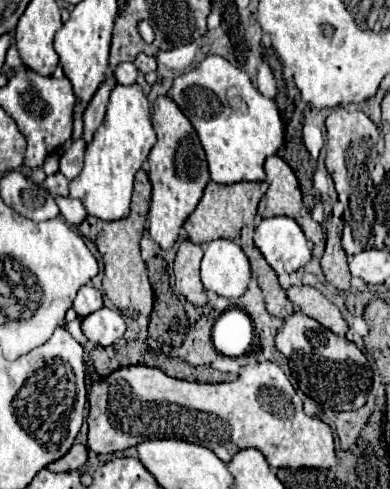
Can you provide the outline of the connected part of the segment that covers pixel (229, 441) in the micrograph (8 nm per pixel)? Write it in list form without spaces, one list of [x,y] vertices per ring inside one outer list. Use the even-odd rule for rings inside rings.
[[[253,280],[247,288],[247,292],[233,300],[233,306],[243,308],[255,324],[259,344],[261,344],[261,358],[271,362],[261,364],[249,364],[243,366],[239,372],[239,378],[229,384],[203,384],[203,382],[187,382],[179,378],[171,378],[159,368],[151,366],[127,366],[119,368],[113,374],[105,376],[103,380],[97,380],[91,386],[89,392],[89,448],[97,454],[111,454],[117,450],[127,450],[131,446],[141,444],[143,440],[155,440],[155,438],[177,438],[187,440],[191,444],[205,446],[213,450],[223,462],[229,462],[239,450],[245,448],[257,448],[269,462],[271,468],[333,468],[337,464],[335,458],[335,446],[333,446],[333,432],[331,428],[321,422],[317,416],[307,416],[303,412],[303,402],[299,398],[295,388],[291,386],[285,372],[287,358],[275,348],[275,334],[277,328],[273,324],[271,314],[265,308],[265,300],[261,294],[259,284]],[[121,378],[129,384],[129,390],[121,390]]]

